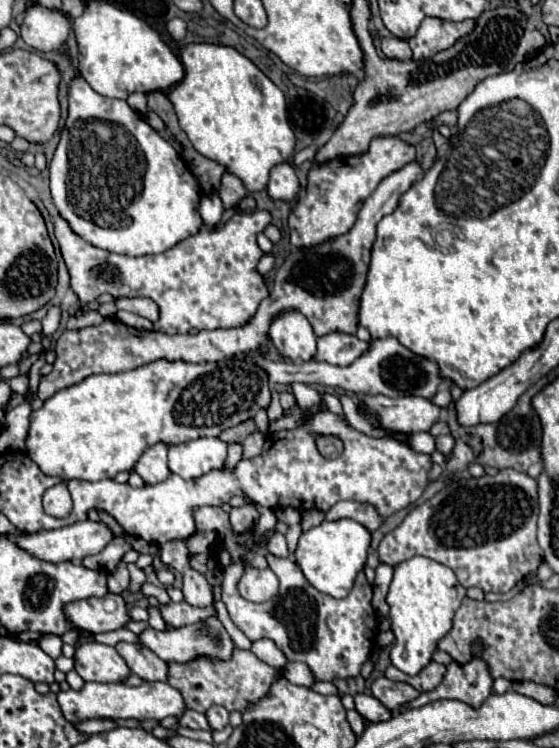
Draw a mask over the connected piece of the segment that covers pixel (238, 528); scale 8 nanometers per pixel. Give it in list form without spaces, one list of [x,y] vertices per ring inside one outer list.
[[[244,504],[240,508],[232,508],[230,512],[230,524],[234,528],[234,532],[248,532],[256,526],[258,522],[258,512],[254,510],[252,504]]]

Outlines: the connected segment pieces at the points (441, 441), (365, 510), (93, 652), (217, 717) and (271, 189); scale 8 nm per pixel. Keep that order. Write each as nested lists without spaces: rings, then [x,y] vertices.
[[[450,434],[436,438],[436,450],[442,452],[444,456],[448,456],[452,452],[452,448],[454,448],[454,438]]]
[[[338,502],[326,512],[326,520],[330,522],[342,520],[342,518],[356,520],[362,526],[366,526],[370,532],[374,532],[382,524],[382,518],[378,516],[376,508],[372,504],[362,504],[362,502]]]
[[[86,640],[76,648],[74,654],[76,672],[86,682],[124,682],[132,672],[122,656],[106,644]]]
[[[212,706],[212,708],[206,712],[206,718],[208,718],[208,722],[210,722],[210,726],[212,726],[214,730],[222,730],[222,728],[228,726],[228,722],[230,722],[230,712],[228,712],[226,708],[222,708],[222,706]]]
[[[278,164],[270,172],[270,182],[268,182],[268,194],[274,200],[282,202],[292,202],[300,194],[300,182],[294,172],[292,164]]]

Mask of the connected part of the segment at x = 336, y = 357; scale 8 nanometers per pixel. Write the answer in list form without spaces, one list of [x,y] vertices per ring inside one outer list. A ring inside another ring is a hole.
[[[328,334],[318,338],[318,354],[316,360],[336,364],[336,366],[350,366],[362,352],[366,352],[368,342],[358,340],[350,334]]]

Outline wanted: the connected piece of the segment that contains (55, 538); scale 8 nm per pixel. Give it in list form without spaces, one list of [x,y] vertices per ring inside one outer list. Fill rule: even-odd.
[[[76,522],[58,530],[48,530],[48,532],[36,532],[36,534],[6,534],[10,542],[18,544],[18,548],[30,552],[30,556],[40,558],[44,562],[78,562],[90,554],[98,554],[110,540],[112,532],[102,524],[102,522]]]

